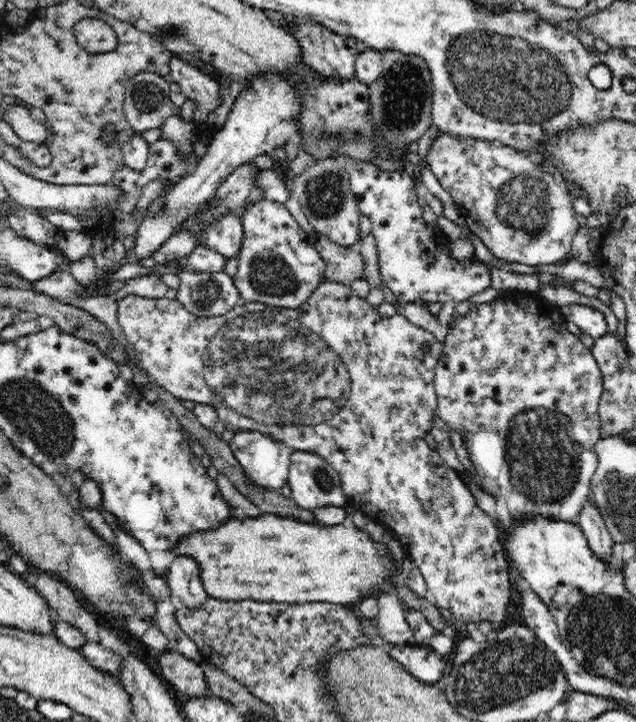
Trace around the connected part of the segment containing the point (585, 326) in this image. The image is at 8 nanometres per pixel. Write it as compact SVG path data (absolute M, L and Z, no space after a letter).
M566 304L566 306L560 306L559 308L564 318L579 326L582 333L588 334L594 339L602 338L602 336L608 334L604 314L594 306Z

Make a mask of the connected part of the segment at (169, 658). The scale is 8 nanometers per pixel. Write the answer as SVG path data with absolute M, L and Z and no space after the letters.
M173 650L164 652L159 658L159 663L164 678L167 678L180 692L196 699L206 692L209 693L200 663Z

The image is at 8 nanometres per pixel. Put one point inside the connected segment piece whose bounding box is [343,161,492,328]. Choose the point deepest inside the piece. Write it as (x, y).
(414, 265)

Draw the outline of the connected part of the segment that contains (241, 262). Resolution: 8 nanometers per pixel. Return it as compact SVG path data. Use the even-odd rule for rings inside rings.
M265 198L255 203L247 201L244 204L240 211L245 241L241 247L241 254L237 256L237 274L232 277L234 285L240 291L241 302L259 302L283 309L300 308L322 283L322 278L325 278L326 263L317 251L319 235L315 231L311 233L304 231L284 204L265 200Z

